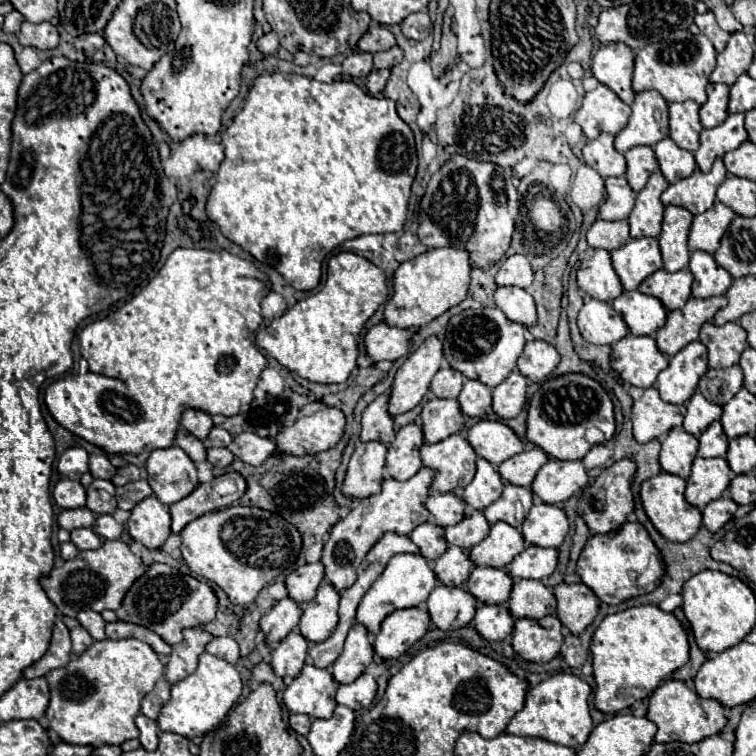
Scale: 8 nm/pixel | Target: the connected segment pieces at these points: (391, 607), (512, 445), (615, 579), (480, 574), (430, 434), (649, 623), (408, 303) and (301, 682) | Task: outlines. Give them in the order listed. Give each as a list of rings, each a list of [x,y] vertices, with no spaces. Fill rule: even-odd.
[[[394,555],[384,573],[374,581],[374,585],[368,589],[368,593],[362,597],[358,609],[356,609],[356,623],[366,627],[370,635],[376,635],[380,629],[380,623],[386,619],[396,609],[408,609],[408,607],[418,607],[426,603],[430,591],[436,587],[436,575],[428,561],[420,555]]]
[[[478,421],[468,429],[466,441],[476,455],[490,461],[494,467],[524,451],[524,443],[502,421]]]
[[[632,521],[632,523],[624,523],[618,531],[610,535],[592,535],[578,557],[576,573],[580,575],[582,583],[594,591],[594,595],[600,601],[606,601],[608,605],[618,605],[624,599],[638,595],[636,577],[648,567],[650,555],[656,553],[658,549],[652,543],[650,535],[646,533],[644,525]]]
[[[474,567],[466,581],[466,589],[470,595],[476,595],[480,603],[500,605],[510,597],[512,577],[504,569]]]
[[[432,399],[420,413],[420,427],[426,443],[438,443],[454,433],[460,433],[466,417],[456,399]]]
[[[640,605],[604,617],[600,627],[592,635],[590,653],[592,653],[594,681],[596,681],[594,705],[602,713],[618,713],[620,709],[626,709],[632,703],[640,701],[642,689],[644,693],[652,693],[662,683],[664,677],[672,675],[676,669],[688,663],[688,635],[672,613],[662,611],[658,605]]]
[[[428,249],[402,263],[394,273],[394,295],[384,307],[384,323],[398,329],[416,329],[464,301],[470,285],[470,255],[464,249]]]
[[[306,663],[300,675],[286,687],[284,705],[290,713],[302,713],[310,719],[328,719],[336,707],[336,687],[330,671]]]

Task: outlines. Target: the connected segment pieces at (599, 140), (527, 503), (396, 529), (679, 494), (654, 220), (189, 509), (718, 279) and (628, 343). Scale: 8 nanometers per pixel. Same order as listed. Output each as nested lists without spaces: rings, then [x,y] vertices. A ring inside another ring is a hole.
[[[600,133],[596,139],[588,141],[582,149],[586,165],[596,169],[600,177],[622,177],[626,173],[626,159],[614,149],[614,135]]]
[[[512,483],[504,485],[504,491],[498,501],[494,501],[490,507],[486,507],[482,513],[490,525],[504,521],[516,529],[522,527],[522,521],[526,519],[530,507],[532,507],[534,495],[528,487],[518,487]]]
[[[422,467],[408,481],[396,481],[396,479],[386,477],[382,481],[380,493],[358,501],[352,507],[352,511],[332,527],[330,539],[324,545],[324,553],[322,553],[320,563],[326,569],[326,579],[332,583],[332,587],[338,593],[342,593],[344,589],[354,585],[358,565],[364,561],[366,553],[378,543],[378,539],[384,533],[392,531],[396,535],[410,535],[414,531],[414,527],[418,527],[430,519],[430,513],[424,507],[424,501],[430,495],[432,477],[434,477],[434,471],[428,467]]]
[[[664,471],[640,485],[640,499],[648,519],[652,521],[656,531],[660,531],[664,539],[672,539],[672,543],[684,543],[692,539],[692,535],[696,535],[696,531],[702,525],[702,513],[690,503],[686,503],[684,489],[686,489],[686,481],[682,477],[676,477]]]
[[[654,171],[646,187],[636,195],[634,209],[628,217],[630,237],[658,237],[662,229],[664,205],[660,201],[662,191],[668,187],[668,181],[660,171]]]
[[[212,483],[210,485],[198,485],[188,497],[184,497],[178,503],[172,503],[170,515],[172,515],[172,533],[180,533],[190,521],[194,521],[196,517],[214,511],[214,509],[222,509],[226,507],[228,501],[226,497],[220,497],[214,493]],[[208,497],[212,497],[208,501]]]
[[[694,251],[690,255],[688,269],[694,277],[692,297],[724,295],[732,283],[732,275],[726,269],[722,269],[706,251]]]
[[[626,335],[612,345],[610,365],[624,383],[648,389],[656,383],[658,373],[668,367],[668,359],[660,353],[652,337]]]

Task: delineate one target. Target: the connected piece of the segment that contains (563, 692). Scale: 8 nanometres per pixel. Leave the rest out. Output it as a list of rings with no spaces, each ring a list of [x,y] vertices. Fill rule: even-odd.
[[[558,673],[548,677],[546,681],[538,683],[526,693],[526,701],[522,711],[518,711],[512,721],[508,723],[506,731],[512,735],[522,735],[522,737],[540,737],[558,745],[566,745],[572,749],[580,749],[590,731],[592,731],[592,719],[588,713],[588,695],[590,695],[590,685],[584,683],[580,677],[572,673]]]

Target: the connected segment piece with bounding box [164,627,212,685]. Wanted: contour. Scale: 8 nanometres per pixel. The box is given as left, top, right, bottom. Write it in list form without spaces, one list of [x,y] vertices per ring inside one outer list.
[[[192,627],[184,631],[184,639],[172,647],[172,653],[166,657],[164,679],[174,685],[180,679],[188,677],[198,663],[200,653],[204,653],[206,643],[212,641],[212,635],[202,627]]]

